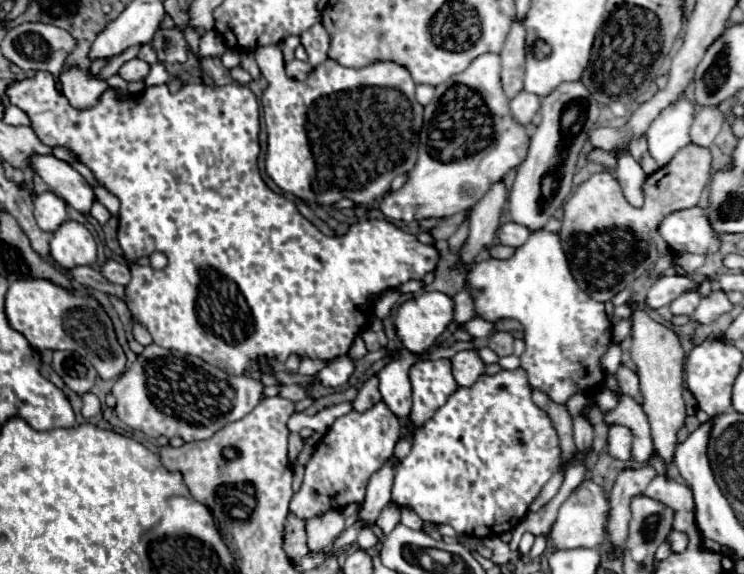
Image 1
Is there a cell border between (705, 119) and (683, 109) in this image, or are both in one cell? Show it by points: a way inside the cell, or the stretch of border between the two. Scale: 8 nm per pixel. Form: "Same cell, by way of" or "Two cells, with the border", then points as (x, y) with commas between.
Two cells, with the border (692, 142), (690, 130), (694, 121), (694, 114), (696, 111)

